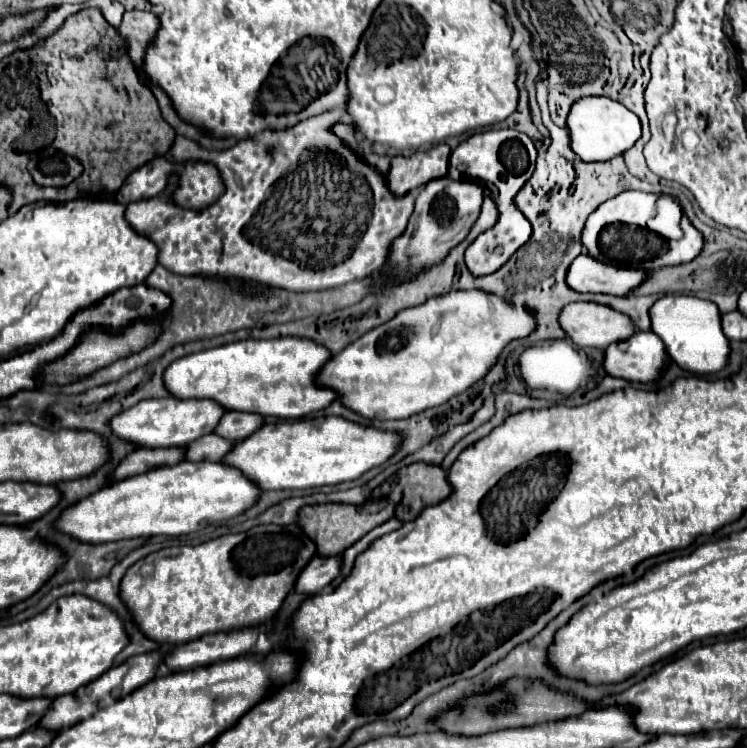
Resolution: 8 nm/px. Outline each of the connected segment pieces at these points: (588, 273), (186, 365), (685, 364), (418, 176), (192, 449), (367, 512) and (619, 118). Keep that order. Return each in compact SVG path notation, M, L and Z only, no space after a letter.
M580 254L568 268L568 286L576 292L604 292L614 296L628 296L640 286L640 280L648 276L646 270L638 268L616 268L600 264L588 254Z
M248 338L172 362L164 372L164 382L176 398L212 398L228 410L258 412L262 416L278 418L302 418L324 410L338 398L332 388L318 386L320 368L328 362L328 358L332 358L332 352L322 348L322 344L316 344L312 338Z
M672 294L656 300L650 308L652 332L662 338L670 358L682 368L698 376L716 374L728 364L730 356L730 340L722 332L722 316L718 306L712 300L702 300L686 294Z
M438 144L426 152L416 152L412 156L394 156L390 162L390 172L386 184L394 196L406 196L410 190L428 184L448 172L450 146Z
M206 434L200 440L194 440L192 444L188 444L188 452L186 452L186 460L208 460L208 462L220 462L228 452L232 452L232 448L236 446L234 440L224 440L222 436Z
M368 500L360 506L352 504L316 504L316 506L304 506L298 512L298 526L306 532L310 540L316 544L316 552L320 556L340 556L348 546L352 546L356 540L366 536L372 528L384 524L394 514L392 502L376 502Z
M584 96L572 104L566 128L570 136L572 152L584 162L610 160L618 154L624 154L634 142L640 138L640 120L634 112L630 112L624 104L608 98L608 96Z

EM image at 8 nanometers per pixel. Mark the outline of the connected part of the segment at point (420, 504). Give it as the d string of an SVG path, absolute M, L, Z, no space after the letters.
M416 462L406 466L400 474L402 474L400 478L402 500L398 504L400 522L414 520L426 506L438 504L450 494L446 472L440 466Z

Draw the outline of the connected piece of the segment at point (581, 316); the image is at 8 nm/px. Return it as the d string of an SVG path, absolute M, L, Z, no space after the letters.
M596 302L568 304L560 314L560 324L580 348L608 348L608 344L628 340L636 332L630 316Z

